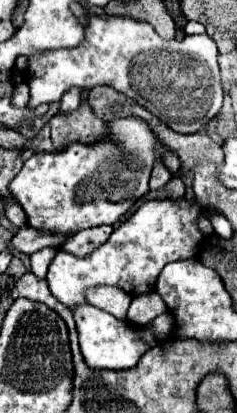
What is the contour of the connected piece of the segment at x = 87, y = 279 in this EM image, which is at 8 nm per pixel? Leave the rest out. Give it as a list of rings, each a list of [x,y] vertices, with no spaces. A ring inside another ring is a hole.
[[[165,198],[145,202],[133,216],[129,216],[119,228],[113,230],[111,238],[97,248],[93,254],[77,258],[65,250],[59,250],[47,272],[47,284],[51,294],[65,304],[75,308],[85,300],[83,290],[87,286],[119,286],[121,290],[133,290],[135,294],[149,294],[155,288],[157,276],[167,262],[189,260],[197,254],[203,234],[197,226],[201,207],[185,198]]]

